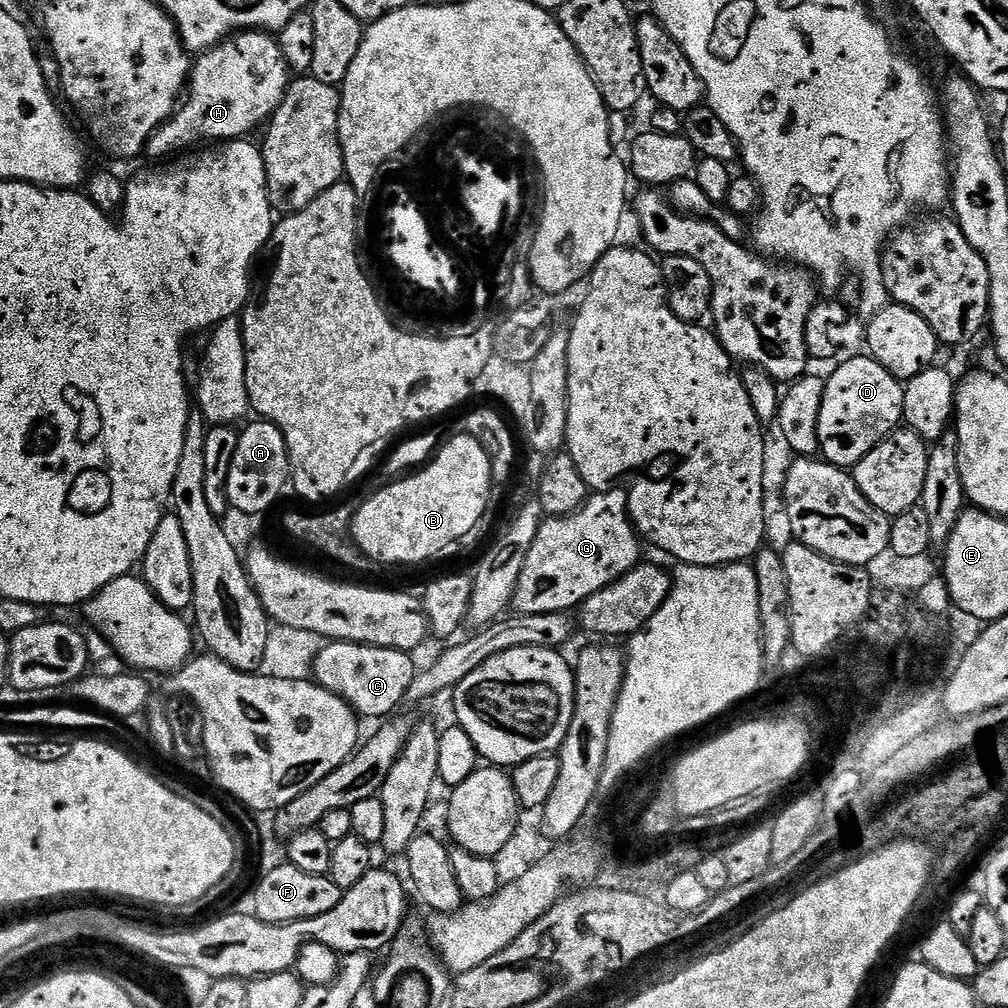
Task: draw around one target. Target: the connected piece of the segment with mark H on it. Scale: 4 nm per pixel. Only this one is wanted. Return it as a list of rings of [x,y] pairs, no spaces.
[[[259,30],[235,33],[214,45],[209,52],[201,52],[195,57],[186,95],[172,119],[148,139],[147,155],[172,158],[205,142],[231,142],[251,137],[251,132],[278,110],[289,83],[290,69],[275,35]]]

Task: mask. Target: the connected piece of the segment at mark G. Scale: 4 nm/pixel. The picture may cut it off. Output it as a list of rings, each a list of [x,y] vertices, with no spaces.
[[[620,490],[597,491],[589,495],[588,501],[577,512],[572,512],[569,516],[554,516],[541,523],[534,542],[528,548],[522,574],[512,592],[511,607],[519,615],[541,616],[551,612],[571,613],[579,609],[586,598],[590,598],[598,590],[607,588],[609,584],[613,584],[641,563],[642,540],[633,528],[632,517],[628,514],[627,491],[616,491]]]

